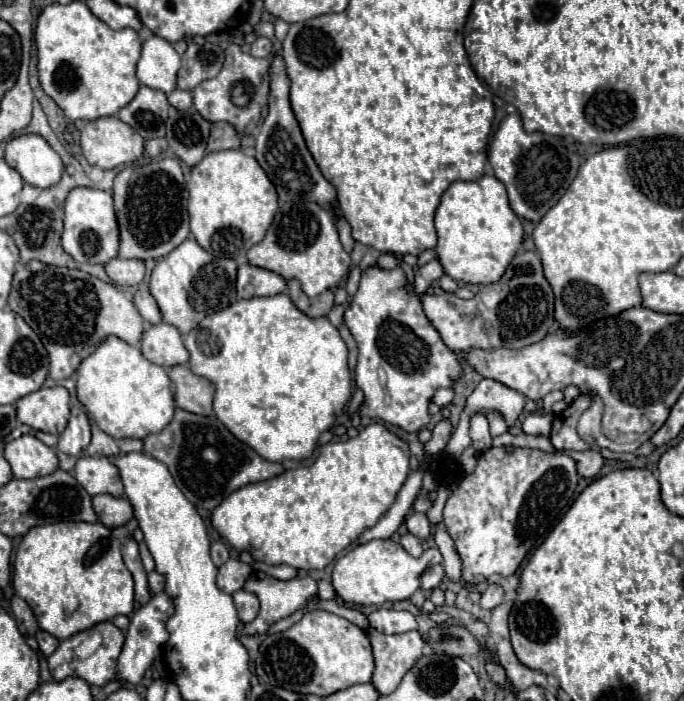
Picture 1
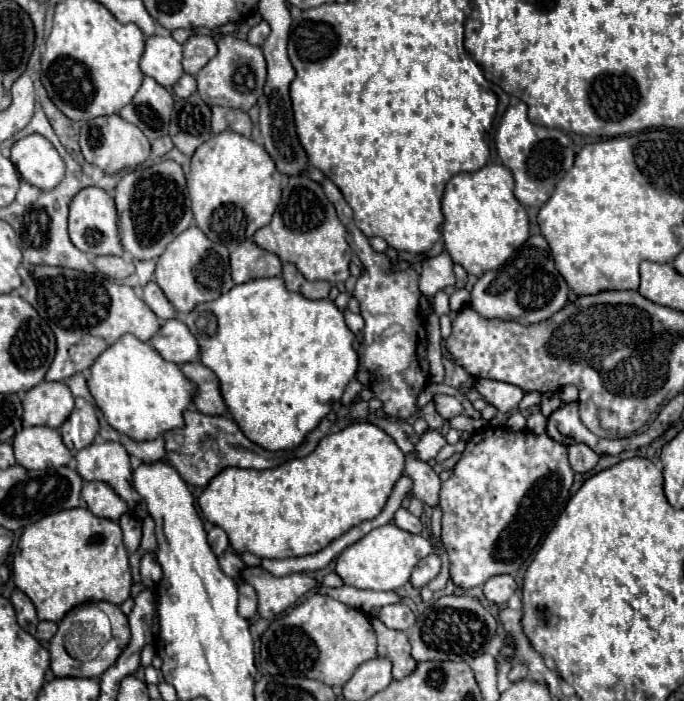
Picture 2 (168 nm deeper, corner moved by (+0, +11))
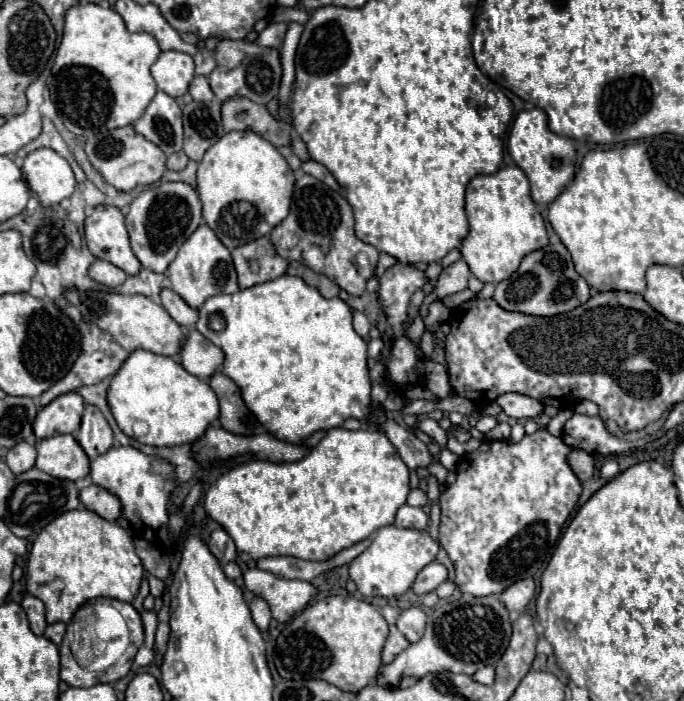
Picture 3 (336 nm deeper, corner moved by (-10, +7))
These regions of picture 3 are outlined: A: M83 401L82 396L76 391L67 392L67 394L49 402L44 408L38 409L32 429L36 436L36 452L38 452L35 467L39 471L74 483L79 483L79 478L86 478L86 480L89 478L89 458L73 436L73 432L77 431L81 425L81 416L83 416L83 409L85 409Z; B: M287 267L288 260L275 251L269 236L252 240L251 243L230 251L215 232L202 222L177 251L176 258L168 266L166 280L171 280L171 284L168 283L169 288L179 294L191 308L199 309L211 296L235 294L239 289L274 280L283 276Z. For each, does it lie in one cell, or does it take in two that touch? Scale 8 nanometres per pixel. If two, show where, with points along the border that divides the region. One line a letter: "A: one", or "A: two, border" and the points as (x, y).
A: two, border (72, 435), (70, 433), (56, 433), (52, 436), (44, 437), (37, 442)
B: two, border (231, 251), (230, 256), (237, 277), (237, 285), (240, 288)

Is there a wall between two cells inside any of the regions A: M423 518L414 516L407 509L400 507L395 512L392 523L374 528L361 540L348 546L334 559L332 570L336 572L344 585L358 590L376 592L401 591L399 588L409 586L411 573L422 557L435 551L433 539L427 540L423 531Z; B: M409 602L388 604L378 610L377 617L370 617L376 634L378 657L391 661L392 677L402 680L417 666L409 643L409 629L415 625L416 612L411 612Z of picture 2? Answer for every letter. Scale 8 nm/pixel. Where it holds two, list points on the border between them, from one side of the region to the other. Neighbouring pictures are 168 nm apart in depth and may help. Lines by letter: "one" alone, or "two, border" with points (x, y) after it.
A: two, border (392, 523), (411, 533), (423, 534)
B: two, border (375, 617), (388, 627), (408, 631)

